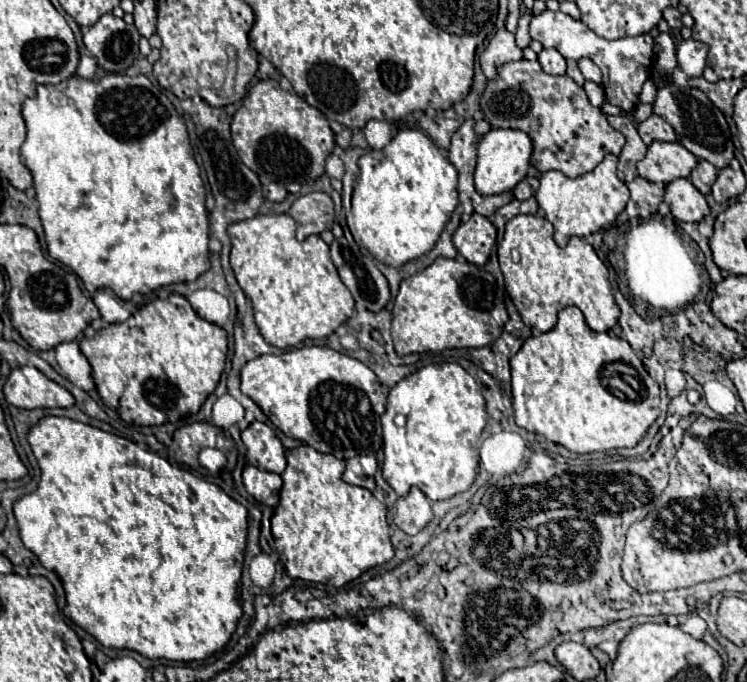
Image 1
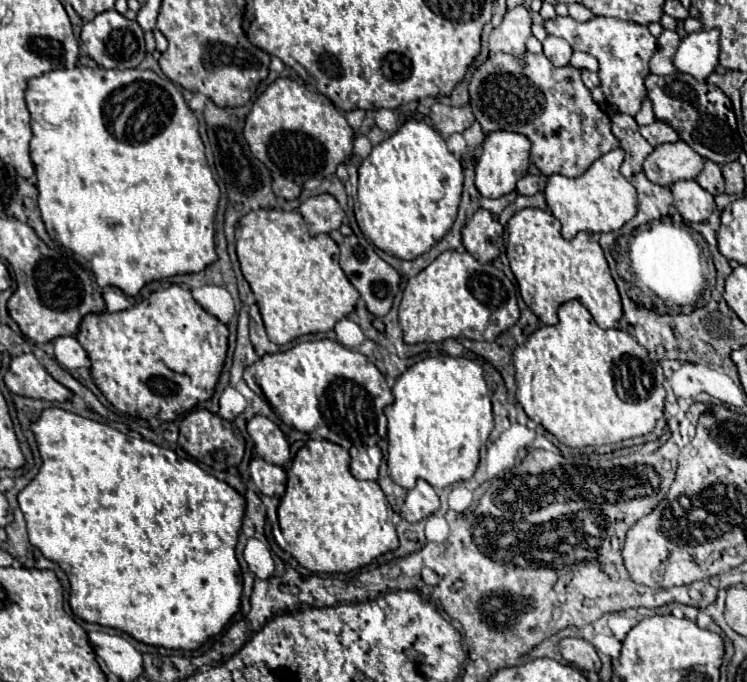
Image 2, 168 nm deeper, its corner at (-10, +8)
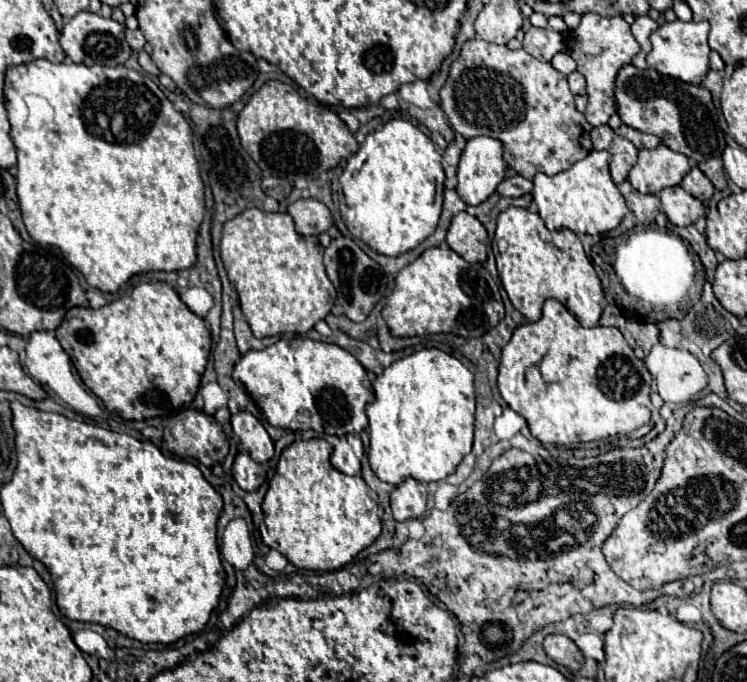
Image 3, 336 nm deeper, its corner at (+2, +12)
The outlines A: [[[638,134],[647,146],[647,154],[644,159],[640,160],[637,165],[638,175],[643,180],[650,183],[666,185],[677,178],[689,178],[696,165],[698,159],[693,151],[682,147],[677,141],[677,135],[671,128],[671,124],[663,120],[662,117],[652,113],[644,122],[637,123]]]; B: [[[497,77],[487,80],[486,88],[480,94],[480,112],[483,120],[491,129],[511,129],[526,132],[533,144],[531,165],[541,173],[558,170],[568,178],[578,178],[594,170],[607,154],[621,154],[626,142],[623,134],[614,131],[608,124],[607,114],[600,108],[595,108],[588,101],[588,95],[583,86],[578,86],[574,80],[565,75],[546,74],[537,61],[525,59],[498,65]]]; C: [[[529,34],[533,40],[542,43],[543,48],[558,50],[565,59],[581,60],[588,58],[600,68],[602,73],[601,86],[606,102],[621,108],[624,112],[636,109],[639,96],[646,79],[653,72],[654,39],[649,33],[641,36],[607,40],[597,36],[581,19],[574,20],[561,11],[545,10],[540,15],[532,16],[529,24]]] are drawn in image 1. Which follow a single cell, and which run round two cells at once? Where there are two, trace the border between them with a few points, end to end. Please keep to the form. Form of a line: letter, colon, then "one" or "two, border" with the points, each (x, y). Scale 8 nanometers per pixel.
A: two, border (676, 141), (656, 140), (647, 147)
B: one
C: one

